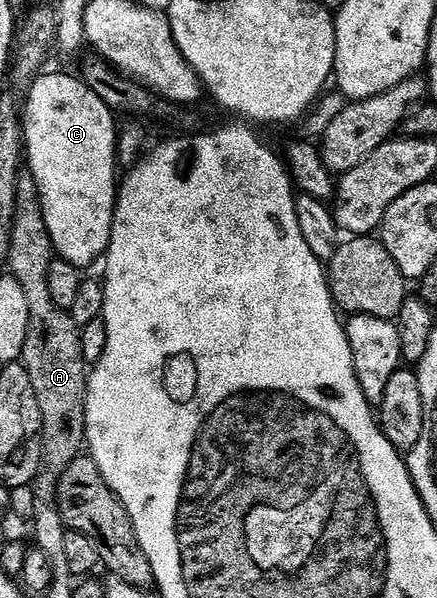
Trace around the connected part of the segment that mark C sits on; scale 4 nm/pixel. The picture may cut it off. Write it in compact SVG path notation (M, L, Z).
M61 72L38 76L29 87L29 95L23 105L23 152L27 157L28 175L37 184L47 234L51 234L54 253L82 270L88 269L88 264L96 260L98 263L109 251L111 242L113 212L117 208L119 191L119 124L113 121L113 116L114 109L108 108L103 98L85 85L84 79L77 77L76 80Z

